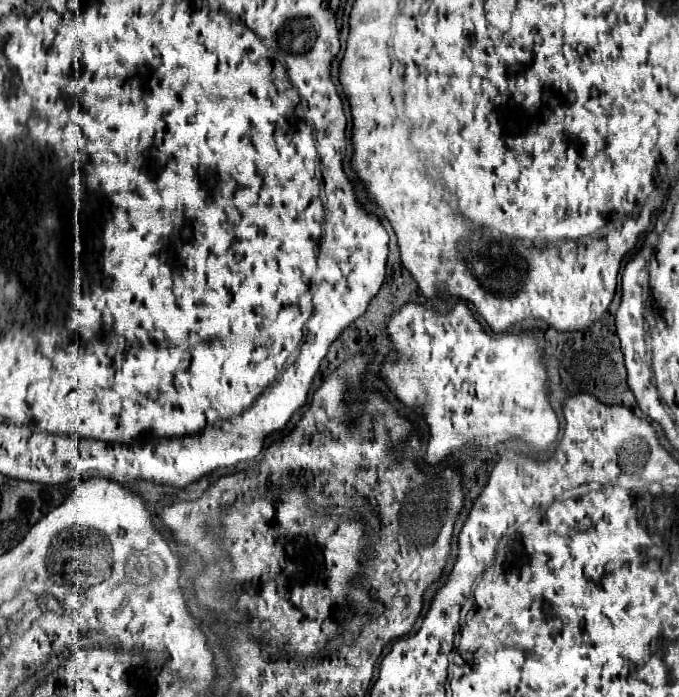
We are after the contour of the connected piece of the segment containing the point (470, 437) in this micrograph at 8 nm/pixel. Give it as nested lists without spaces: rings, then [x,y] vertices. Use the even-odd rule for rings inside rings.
[[[406,304],[388,320],[386,332],[398,350],[398,358],[394,362],[384,362],[382,374],[400,402],[414,406],[418,412],[422,408],[424,420],[430,428],[426,462],[438,464],[446,460],[454,448],[466,442],[492,446],[496,442],[506,442],[518,436],[534,444],[538,450],[544,450],[556,438],[559,418],[546,398],[548,376],[540,364],[540,354],[532,334],[488,336],[464,304],[456,304],[448,314],[436,314],[424,306]]]

